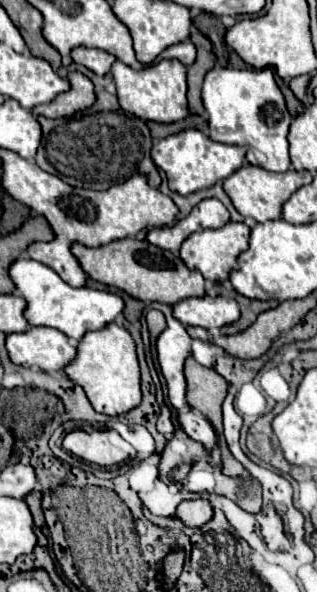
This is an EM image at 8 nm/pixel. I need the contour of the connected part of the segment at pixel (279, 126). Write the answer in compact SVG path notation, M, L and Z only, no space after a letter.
M213 68L205 76L203 104L209 114L209 138L213 142L245 146L245 158L253 166L273 172L289 170L291 162L287 150L287 130L291 116L271 70Z

